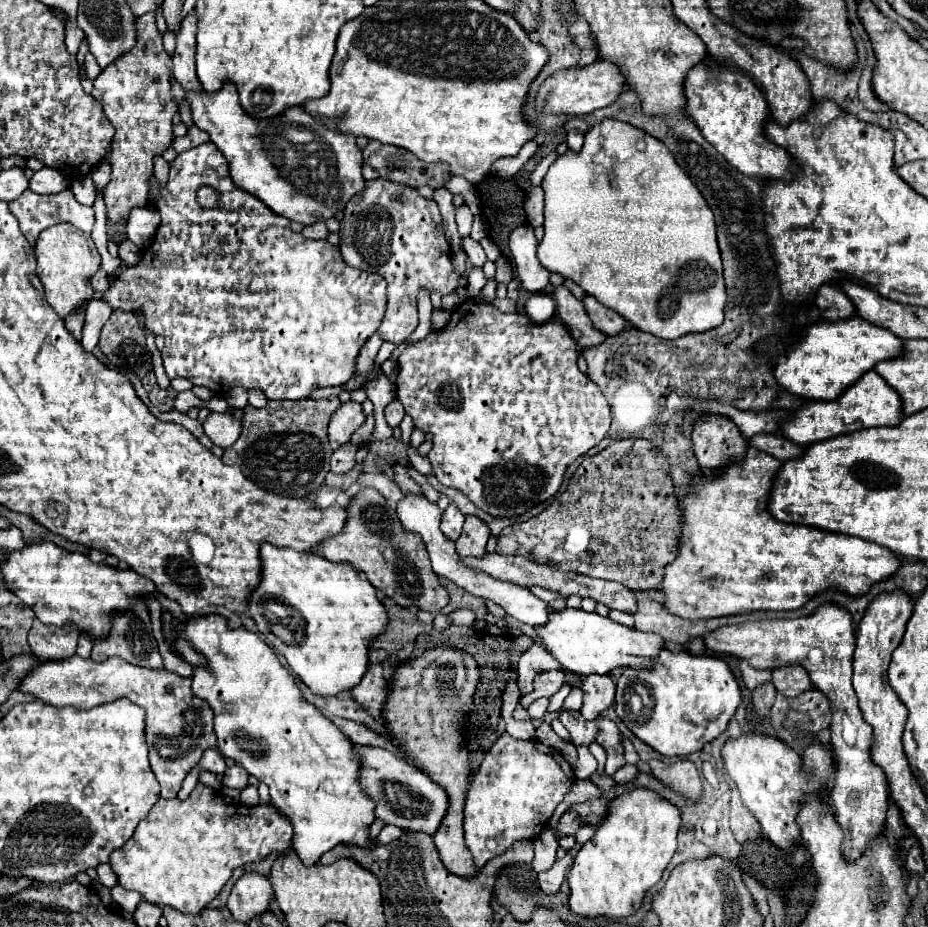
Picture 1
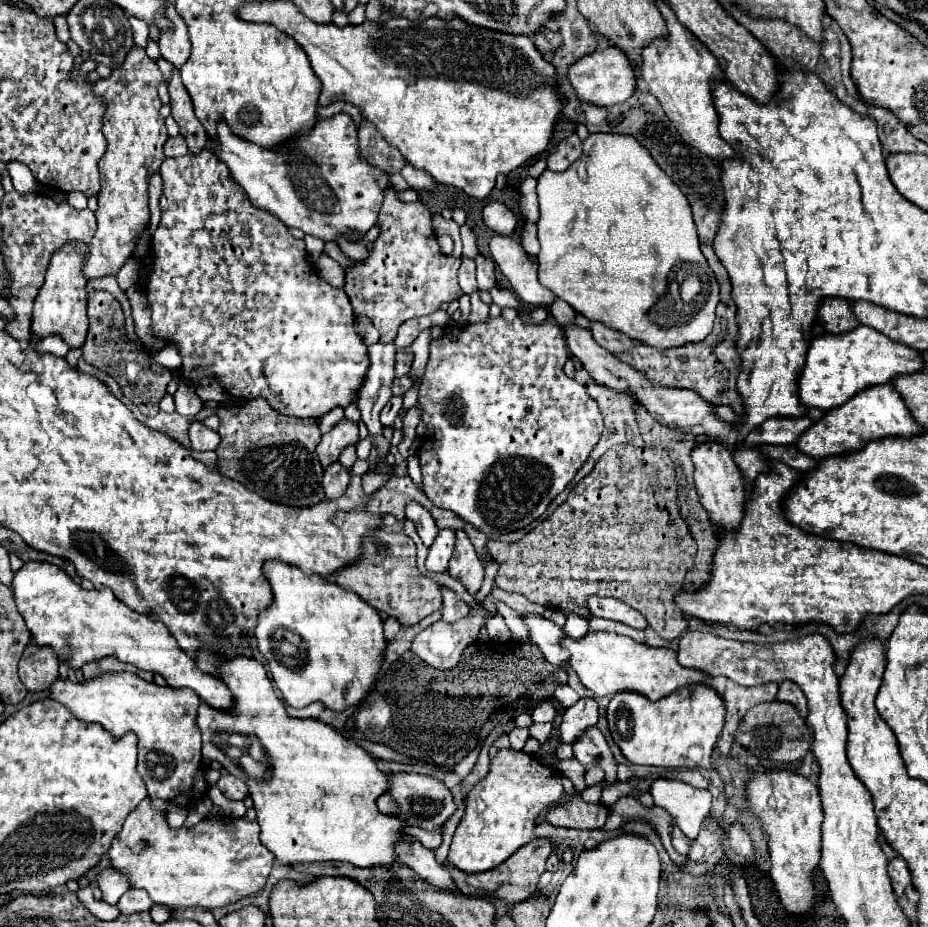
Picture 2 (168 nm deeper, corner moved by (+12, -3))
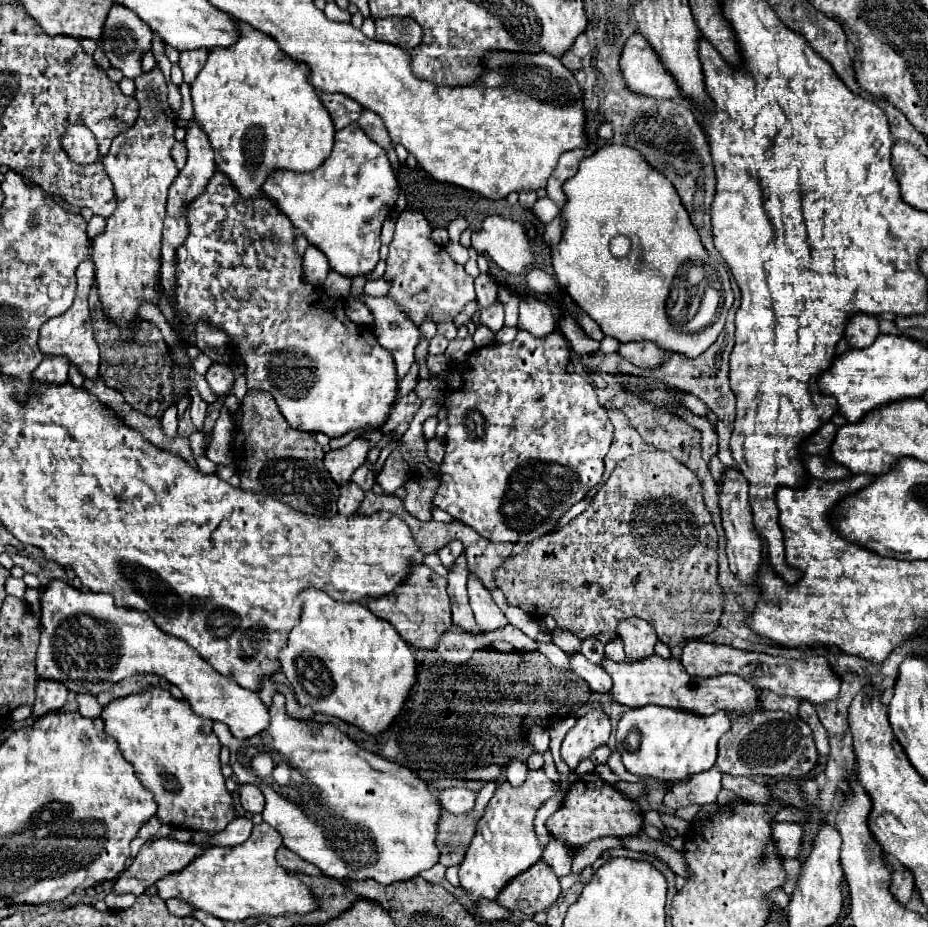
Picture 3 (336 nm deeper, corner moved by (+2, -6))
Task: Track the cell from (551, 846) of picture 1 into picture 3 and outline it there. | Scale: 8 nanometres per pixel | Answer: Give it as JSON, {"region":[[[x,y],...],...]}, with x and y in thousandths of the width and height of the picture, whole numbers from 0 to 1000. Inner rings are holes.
{"region":[[[596,904],[587,917],[585,917],[587,930],[598,939],[600,945],[611,945],[615,943],[615,928],[617,928],[617,917],[611,915],[605,906]]]}

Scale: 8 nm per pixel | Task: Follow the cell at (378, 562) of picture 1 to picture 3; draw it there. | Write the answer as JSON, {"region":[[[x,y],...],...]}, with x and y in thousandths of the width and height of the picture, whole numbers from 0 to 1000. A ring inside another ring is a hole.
{"region":[[[445,606],[441,611],[441,621],[432,630],[428,630],[421,641],[406,643],[400,647],[395,645],[393,652],[404,665],[421,671],[426,680],[432,684],[432,688],[441,693],[443,697],[469,699],[469,693],[480,682],[480,677],[484,677],[486,673],[486,654],[484,654],[484,643],[480,634],[482,634],[480,624],[471,621],[458,608]]]}

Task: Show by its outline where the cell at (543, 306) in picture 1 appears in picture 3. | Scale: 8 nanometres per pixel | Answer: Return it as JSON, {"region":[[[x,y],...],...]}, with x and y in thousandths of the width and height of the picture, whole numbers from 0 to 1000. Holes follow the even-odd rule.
{"region":[[[564,321],[559,326],[559,354],[574,362],[587,362],[598,356],[598,343],[594,332],[579,321]]]}

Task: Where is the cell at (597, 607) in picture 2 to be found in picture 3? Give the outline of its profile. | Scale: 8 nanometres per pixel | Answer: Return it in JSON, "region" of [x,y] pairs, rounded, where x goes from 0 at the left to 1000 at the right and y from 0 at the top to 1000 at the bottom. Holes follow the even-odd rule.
{"region":[[[676,667],[665,673],[665,682],[673,693],[673,706],[682,710],[695,710],[704,706],[708,684],[699,677],[699,671],[691,667]]]}

